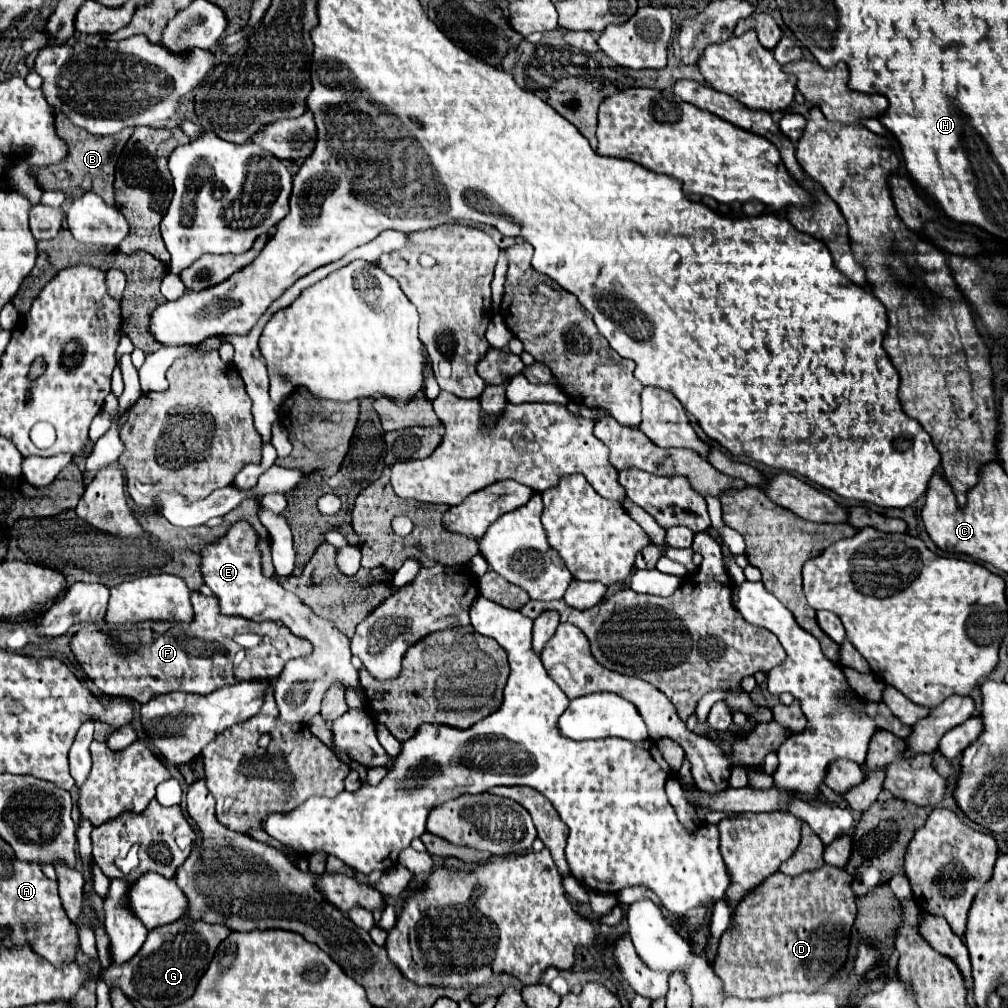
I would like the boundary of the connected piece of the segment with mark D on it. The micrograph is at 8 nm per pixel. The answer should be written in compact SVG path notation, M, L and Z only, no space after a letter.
M823 865L797 877L779 871L773 873L737 905L731 927L721 935L713 967L723 981L723 993L739 999L763 999L785 991L817 991L817 981L825 983L847 959L849 931L855 913L857 905L851 889L851 875L845 869Z

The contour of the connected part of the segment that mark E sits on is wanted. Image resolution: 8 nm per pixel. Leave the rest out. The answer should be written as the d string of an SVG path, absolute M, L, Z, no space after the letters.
M235 523L229 533L217 543L203 549L203 579L205 585L215 593L225 615L241 615L253 621L281 621L295 635L307 637L313 643L313 653L303 659L293 659L285 665L283 673L275 681L275 703L279 707L279 721L307 723L319 713L321 699L329 685L343 683L347 689L347 703L351 709L359 709L357 683L359 673L351 665L349 639L327 619L307 609L297 595L285 591L273 579L261 575L261 555L257 549L257 535L249 523Z

